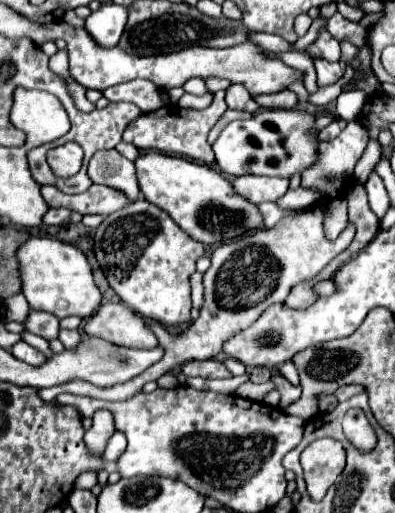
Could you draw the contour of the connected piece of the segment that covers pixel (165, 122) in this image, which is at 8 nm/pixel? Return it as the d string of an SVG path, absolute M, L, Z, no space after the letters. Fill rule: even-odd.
M220 90L214 94L214 102L204 108L204 110L184 110L184 108L176 108L176 106L164 106L156 112L148 112L148 114L140 114L138 118L134 118L126 130L124 130L124 140L134 144L140 150L158 150L158 152L166 152L166 154L180 154L186 158L192 158L196 162L204 162L208 166L214 164L214 152L208 144L208 132L212 130L212 126L220 120L220 116L226 112L225 91Z

